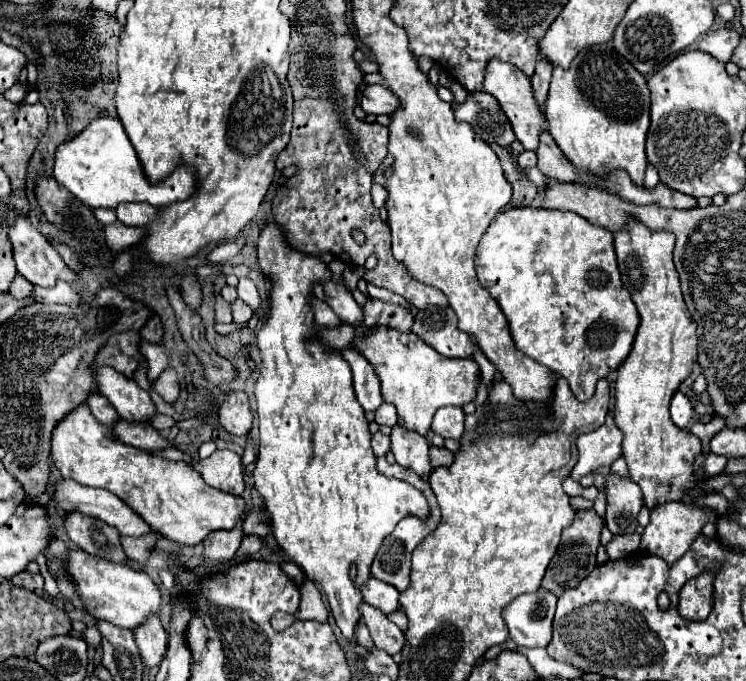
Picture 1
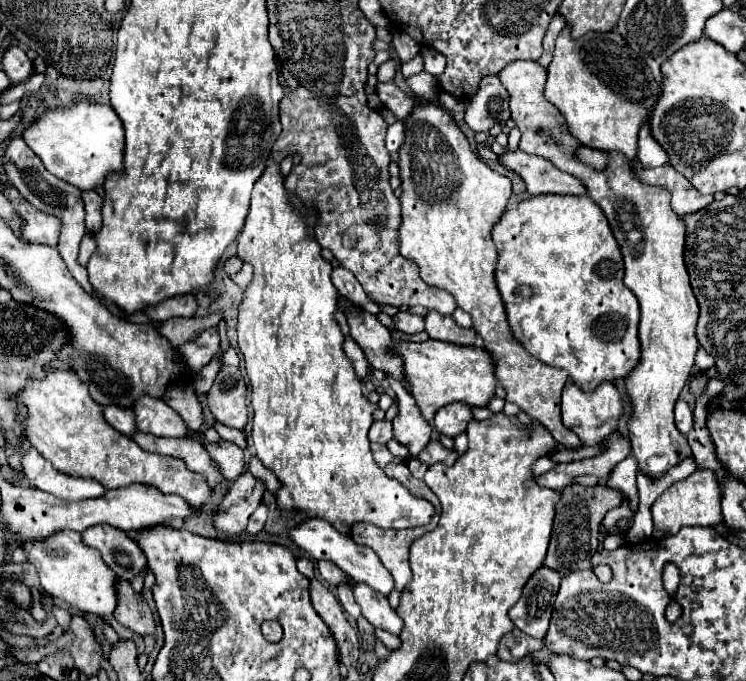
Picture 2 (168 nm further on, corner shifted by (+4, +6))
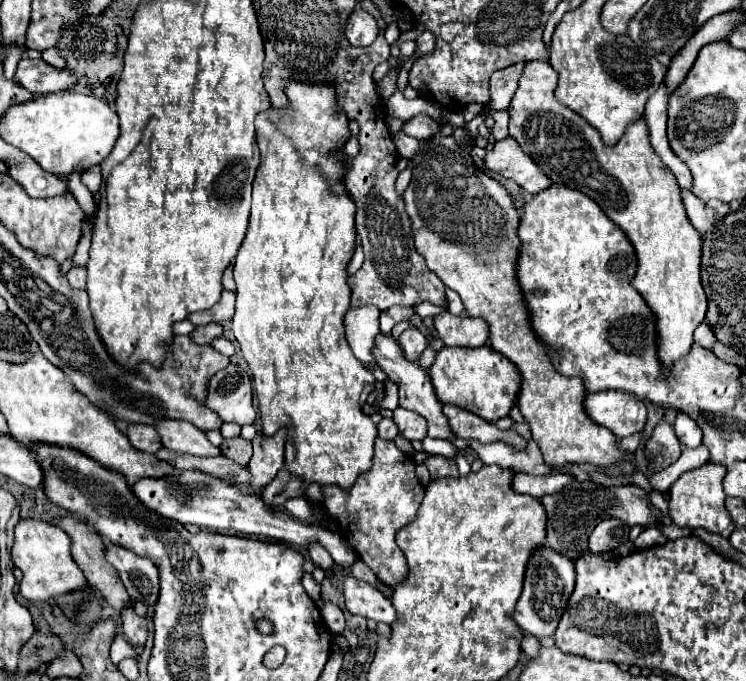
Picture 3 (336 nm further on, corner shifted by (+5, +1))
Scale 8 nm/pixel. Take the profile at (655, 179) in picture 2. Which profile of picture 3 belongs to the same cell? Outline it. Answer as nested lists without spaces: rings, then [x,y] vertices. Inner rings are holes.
[[[682,189],[682,201],[684,201],[684,207],[686,207],[688,219],[692,221],[692,225],[702,235],[710,233],[730,213],[730,207],[726,203],[716,201],[716,199],[704,203],[688,189]]]

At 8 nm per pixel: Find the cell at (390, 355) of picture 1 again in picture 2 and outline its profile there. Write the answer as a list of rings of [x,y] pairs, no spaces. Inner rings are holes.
[[[439,340],[425,342],[397,342],[397,356],[403,360],[405,390],[415,398],[421,416],[431,422],[435,410],[451,404],[463,402],[469,406],[485,406],[493,398],[495,388],[495,368],[487,350],[481,346],[457,346]]]

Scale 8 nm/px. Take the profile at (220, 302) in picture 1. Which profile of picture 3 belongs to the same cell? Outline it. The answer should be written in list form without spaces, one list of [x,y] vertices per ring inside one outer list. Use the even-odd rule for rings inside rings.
[[[210,323],[210,325],[204,325],[204,327],[196,327],[196,331],[192,333],[192,339],[196,343],[202,343],[202,345],[208,345],[212,343],[214,339],[222,337],[222,325],[220,323]]]

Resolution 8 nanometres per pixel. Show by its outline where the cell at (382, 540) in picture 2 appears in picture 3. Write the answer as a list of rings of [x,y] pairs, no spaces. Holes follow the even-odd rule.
[[[376,439],[372,467],[366,473],[362,473],[350,489],[340,489],[336,485],[324,485],[322,487],[324,499],[322,499],[320,507],[326,511],[328,517],[334,517],[338,521],[340,531],[344,533],[346,541],[354,547],[356,555],[376,573],[376,577],[380,581],[384,581],[390,587],[394,587],[396,581],[400,583],[400,579],[406,577],[406,571],[408,571],[406,569],[406,557],[398,549],[394,537],[396,537],[398,529],[402,529],[404,525],[408,525],[408,523],[414,521],[416,511],[418,511],[418,507],[420,507],[420,503],[424,499],[424,487],[420,485],[414,469],[416,469],[416,463],[414,463],[414,459],[410,455],[402,453],[392,441]]]

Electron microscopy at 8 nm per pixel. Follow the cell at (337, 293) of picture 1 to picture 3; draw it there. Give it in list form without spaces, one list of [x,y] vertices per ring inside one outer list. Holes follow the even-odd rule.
[[[378,335],[376,337],[376,349],[374,349],[374,357],[378,361],[378,367],[386,373],[386,377],[394,383],[398,383],[400,387],[400,399],[398,405],[410,411],[420,413],[422,417],[426,417],[428,421],[428,435],[434,439],[454,439],[454,433],[448,429],[448,419],[442,413],[442,403],[436,397],[436,391],[432,389],[432,381],[428,377],[426,371],[422,371],[418,365],[404,361],[404,353],[402,347],[392,339],[392,335]]]

